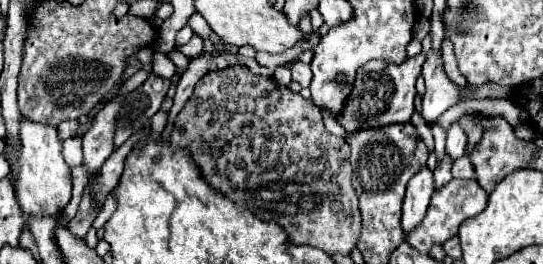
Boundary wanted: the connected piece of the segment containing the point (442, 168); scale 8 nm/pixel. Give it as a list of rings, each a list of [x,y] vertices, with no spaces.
[[[445,156],[445,160],[435,170],[435,190],[443,188],[449,180],[451,180],[451,160],[449,156]]]

